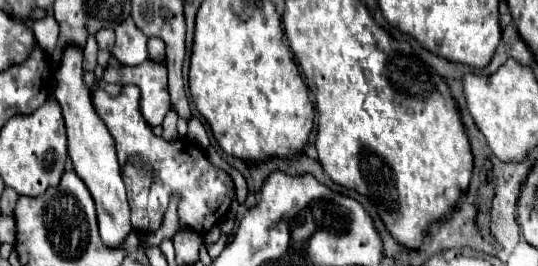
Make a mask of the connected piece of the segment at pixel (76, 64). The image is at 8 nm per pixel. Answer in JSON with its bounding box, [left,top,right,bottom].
[54,46,132,248]

